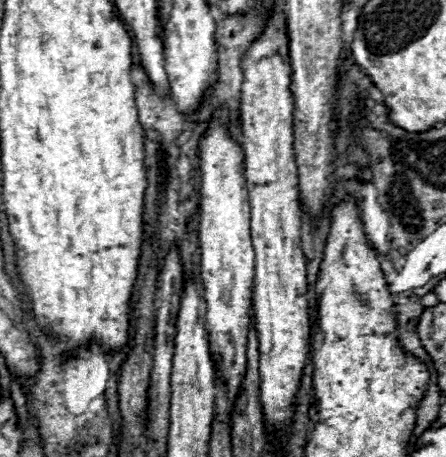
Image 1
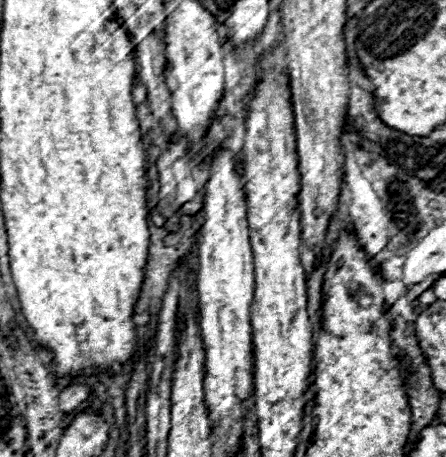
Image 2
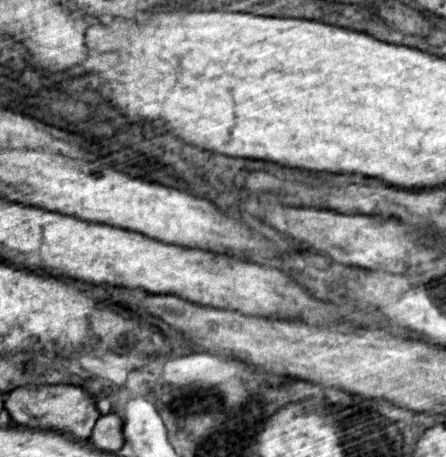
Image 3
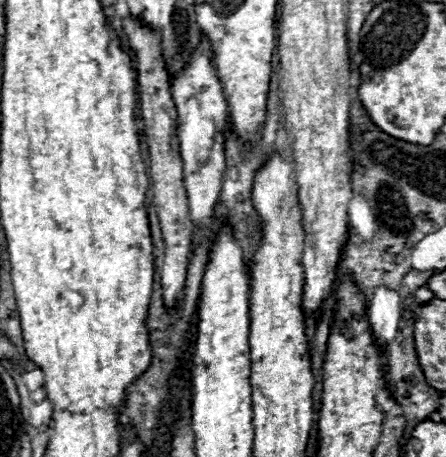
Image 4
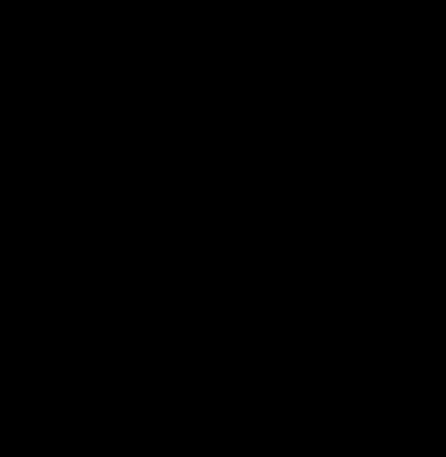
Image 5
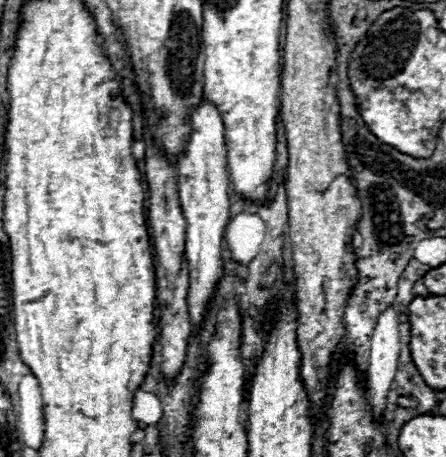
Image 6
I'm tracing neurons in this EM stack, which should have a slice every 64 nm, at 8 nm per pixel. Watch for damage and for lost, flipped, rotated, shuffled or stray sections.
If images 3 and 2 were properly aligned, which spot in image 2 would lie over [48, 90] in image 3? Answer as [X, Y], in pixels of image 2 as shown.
[136, 434]

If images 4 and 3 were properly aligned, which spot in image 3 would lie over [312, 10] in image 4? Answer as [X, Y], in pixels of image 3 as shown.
[410, 373]

